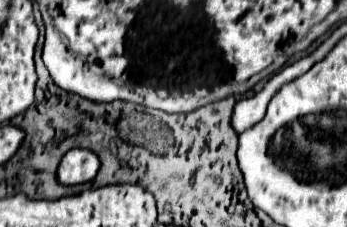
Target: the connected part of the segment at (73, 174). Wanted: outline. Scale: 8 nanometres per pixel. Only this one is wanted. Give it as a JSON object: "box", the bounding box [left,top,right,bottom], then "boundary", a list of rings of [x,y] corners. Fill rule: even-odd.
{"box":[58,149,100,185],"boundary":[[[70,149],[58,167],[58,181],[78,185],[92,181],[100,169],[100,159],[90,149]]]}

